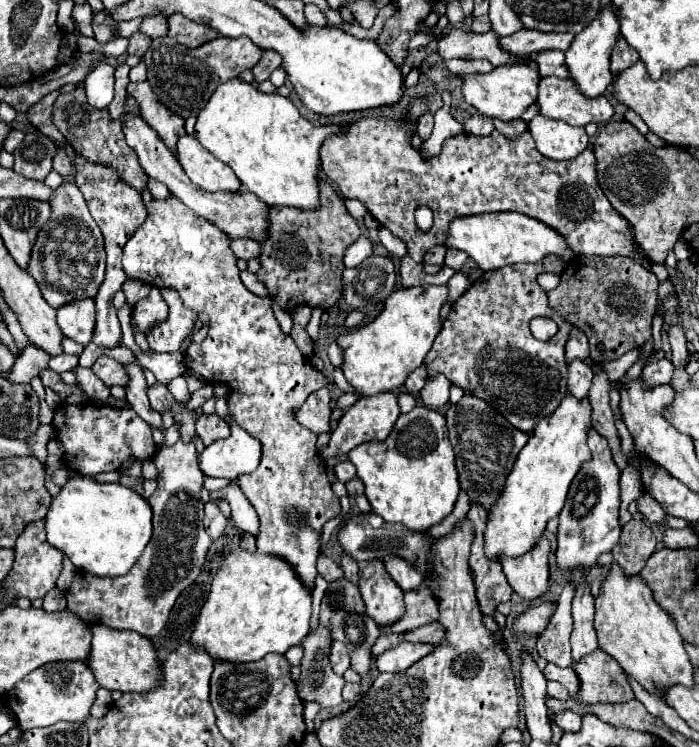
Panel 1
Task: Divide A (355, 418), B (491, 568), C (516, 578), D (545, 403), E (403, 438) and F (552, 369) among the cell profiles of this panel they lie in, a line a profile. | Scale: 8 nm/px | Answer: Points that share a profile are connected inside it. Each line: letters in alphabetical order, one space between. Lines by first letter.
A
B
C
D F
E

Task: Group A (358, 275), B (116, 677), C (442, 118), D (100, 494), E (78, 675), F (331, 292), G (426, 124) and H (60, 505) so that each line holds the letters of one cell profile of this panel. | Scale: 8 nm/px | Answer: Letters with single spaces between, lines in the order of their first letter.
A
B
C
D H
E
F
G

